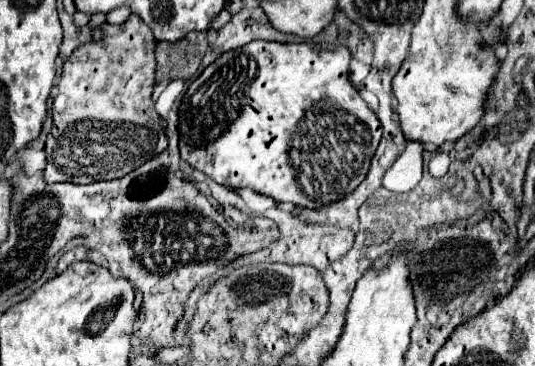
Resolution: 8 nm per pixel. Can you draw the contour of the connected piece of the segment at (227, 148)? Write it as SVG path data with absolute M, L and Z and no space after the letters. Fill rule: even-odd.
M249 42L247 46L241 46L237 50L223 52L215 62L211 62L199 78L195 78L179 108L179 152L185 162L189 162L195 170L207 174L213 178L217 184L229 186L229 188L251 188L253 192L265 194L273 198L275 202L291 202L297 208L321 208L331 202L337 202L351 194L367 176L371 156L375 154L375 148L381 140L381 122L375 116L375 112L363 102L359 96L357 88L349 82L349 62L351 62L351 52L345 46L331 46L331 48L321 48L321 44L279 44L279 42Z

